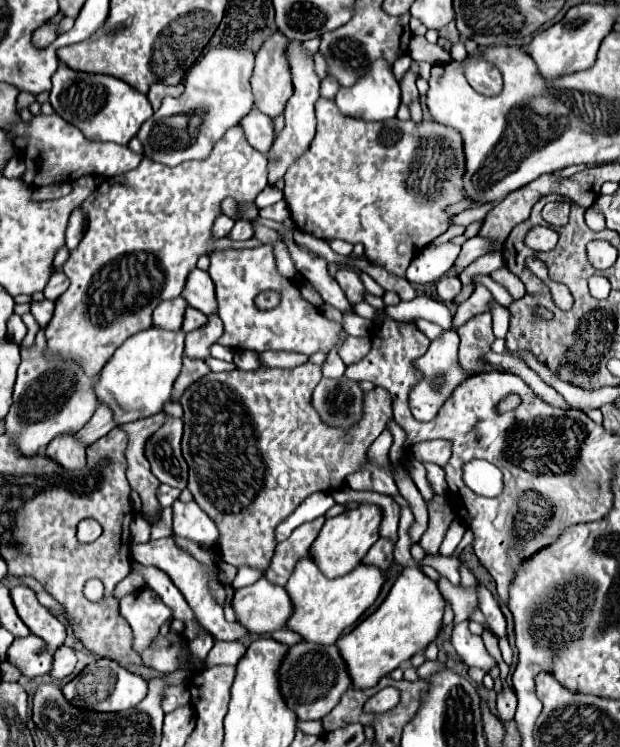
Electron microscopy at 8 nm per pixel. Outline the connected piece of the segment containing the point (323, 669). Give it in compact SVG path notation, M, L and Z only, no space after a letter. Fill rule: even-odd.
M298 642L290 646L286 652L280 668L278 668L278 680L280 680L280 694L290 710L298 716L298 720L320 720L324 718L336 702L340 702L342 694L352 686L346 664L338 652L338 648L332 646L316 646L310 642Z

